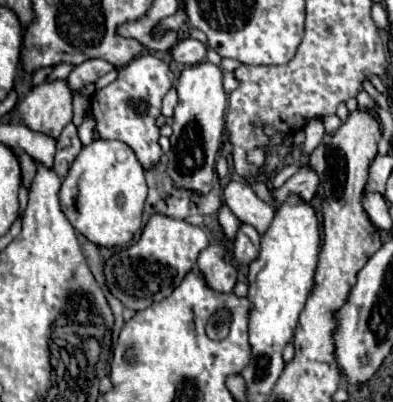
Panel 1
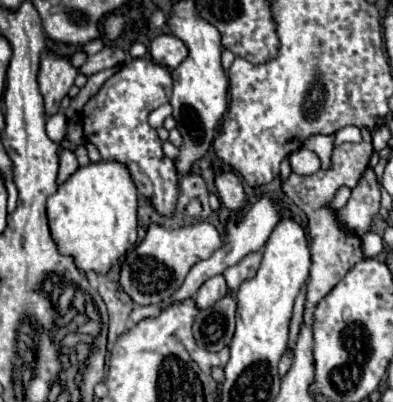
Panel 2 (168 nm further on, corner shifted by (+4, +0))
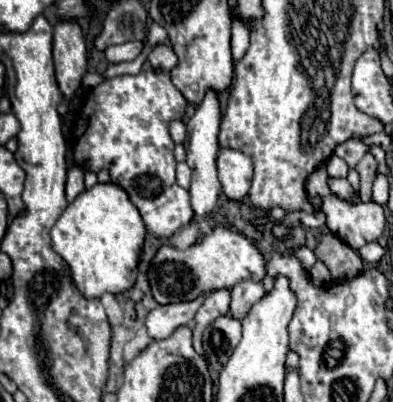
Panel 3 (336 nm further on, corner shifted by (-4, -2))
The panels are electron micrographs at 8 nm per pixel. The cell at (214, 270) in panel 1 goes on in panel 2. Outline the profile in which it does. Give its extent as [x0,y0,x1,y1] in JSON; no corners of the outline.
[196,274,228,308]

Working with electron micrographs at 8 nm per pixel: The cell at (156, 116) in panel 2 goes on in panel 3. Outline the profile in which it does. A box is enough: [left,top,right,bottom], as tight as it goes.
[170,120,186,144]

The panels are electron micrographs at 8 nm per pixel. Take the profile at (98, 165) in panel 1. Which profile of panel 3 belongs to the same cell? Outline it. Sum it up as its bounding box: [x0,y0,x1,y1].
[52,184,146,298]

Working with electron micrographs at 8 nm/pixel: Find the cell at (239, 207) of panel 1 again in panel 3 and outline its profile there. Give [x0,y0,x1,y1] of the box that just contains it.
[216,148,252,200]

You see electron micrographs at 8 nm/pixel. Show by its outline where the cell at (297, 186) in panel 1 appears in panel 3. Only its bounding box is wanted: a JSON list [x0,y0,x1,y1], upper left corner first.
[146,296,204,340]

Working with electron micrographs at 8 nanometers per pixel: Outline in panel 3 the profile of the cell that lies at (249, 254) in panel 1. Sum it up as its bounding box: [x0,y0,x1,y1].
[230,282,264,320]

